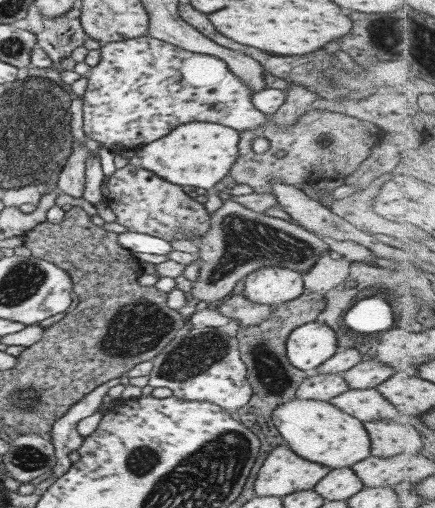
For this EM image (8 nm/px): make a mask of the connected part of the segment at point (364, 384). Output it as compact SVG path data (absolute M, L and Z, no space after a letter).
M364 358L352 368L345 370L340 376L347 381L349 389L376 388L378 384L395 374L394 369L382 364L375 358Z

